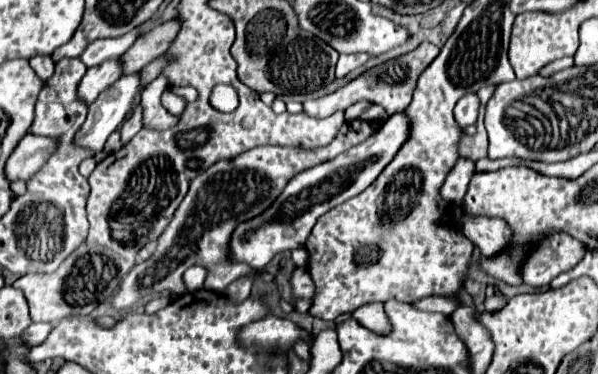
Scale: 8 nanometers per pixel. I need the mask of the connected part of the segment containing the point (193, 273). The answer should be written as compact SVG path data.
M191 267L185 271L185 285L187 285L187 291L197 291L203 287L203 281L207 277L207 271L203 267Z

